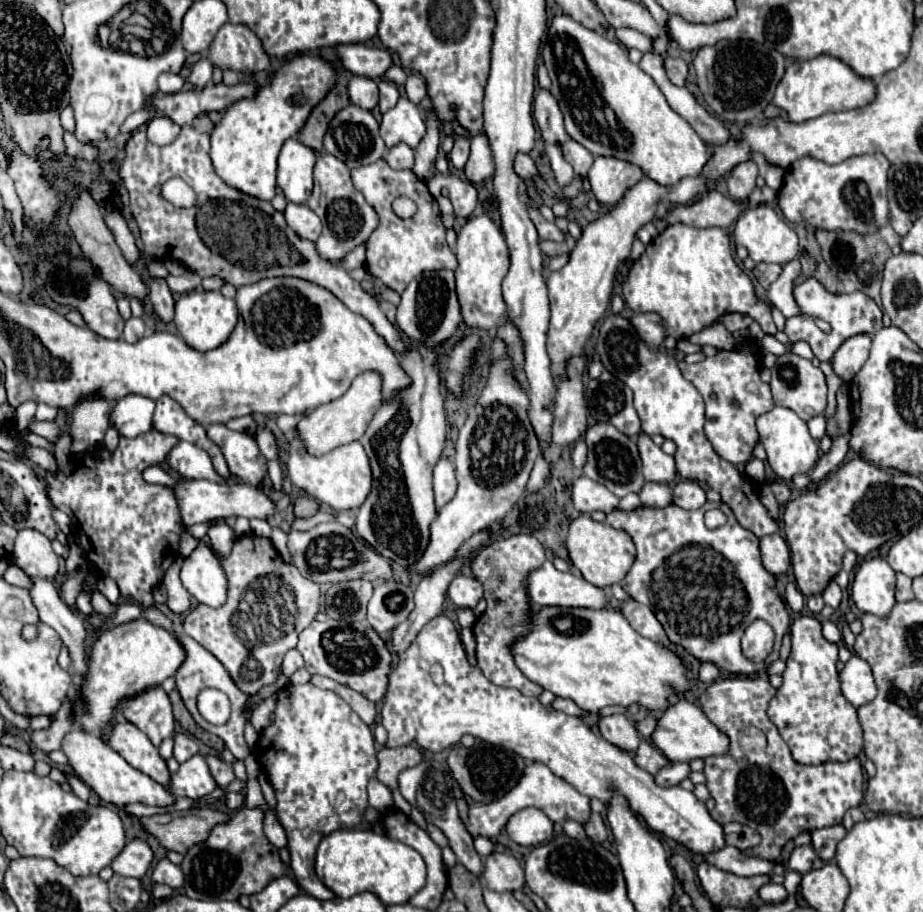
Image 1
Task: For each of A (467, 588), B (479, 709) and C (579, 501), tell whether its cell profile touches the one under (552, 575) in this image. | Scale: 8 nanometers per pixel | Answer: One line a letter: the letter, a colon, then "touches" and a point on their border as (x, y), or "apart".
A: apart
B: apart
C: apart

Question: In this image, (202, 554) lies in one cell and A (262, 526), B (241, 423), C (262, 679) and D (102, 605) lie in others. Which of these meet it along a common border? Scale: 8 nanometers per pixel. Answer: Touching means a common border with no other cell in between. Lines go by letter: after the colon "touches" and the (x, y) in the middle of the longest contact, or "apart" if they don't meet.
A: apart
B: apart
C: touches (226, 590)
D: apart

